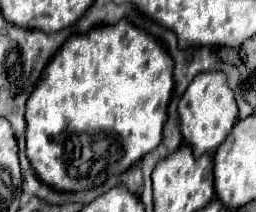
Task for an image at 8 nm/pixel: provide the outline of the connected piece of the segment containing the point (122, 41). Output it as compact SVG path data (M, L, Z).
M127 18L119 20L113 26L95 26L85 34L75 34L71 36L61 50L53 56L53 60L49 60L49 64L45 66L45 72L41 74L41 78L35 84L33 96L29 96L27 106L25 106L25 120L27 120L27 132L25 132L25 140L27 140L27 158L33 166L33 170L37 172L37 176L51 188L55 190L63 190L63 192L79 192L79 190L91 190L99 184L103 184L109 176L115 174L123 174L125 170L129 170L131 166L135 166L147 152L153 152L153 148L157 148L163 140L163 126L167 120L167 106L169 106L169 98L171 98L171 90L173 90L173 60L169 56L169 52L143 28L133 26Z

